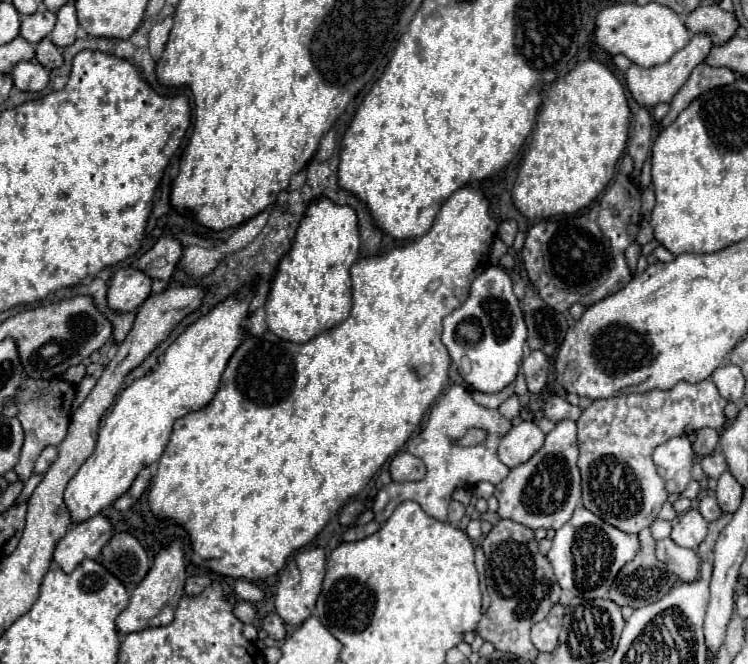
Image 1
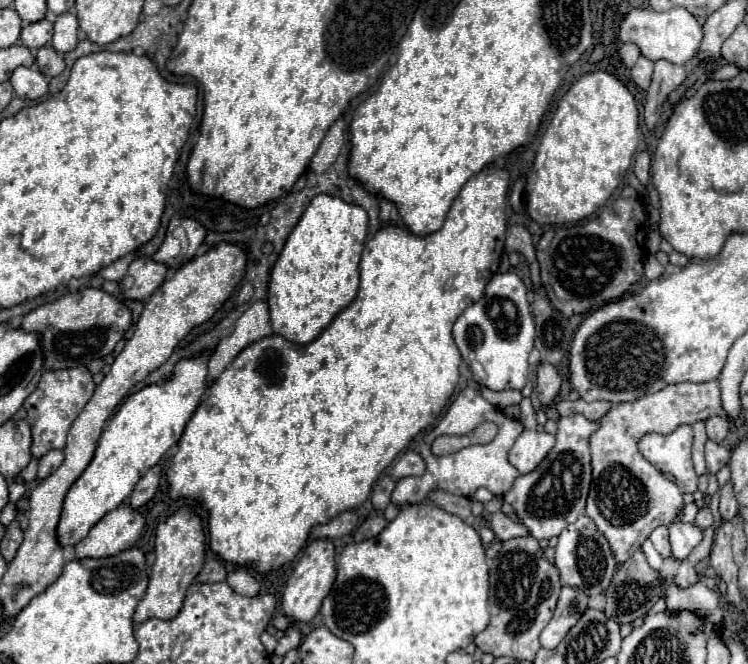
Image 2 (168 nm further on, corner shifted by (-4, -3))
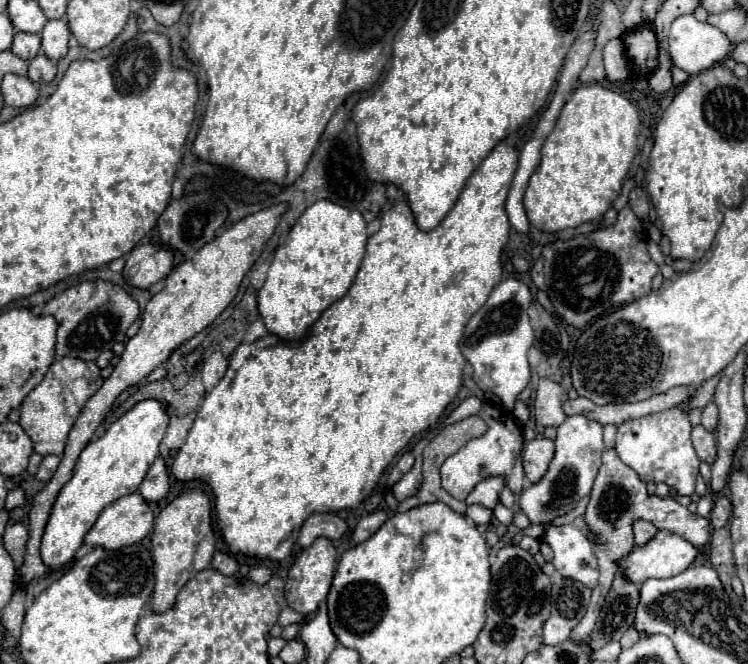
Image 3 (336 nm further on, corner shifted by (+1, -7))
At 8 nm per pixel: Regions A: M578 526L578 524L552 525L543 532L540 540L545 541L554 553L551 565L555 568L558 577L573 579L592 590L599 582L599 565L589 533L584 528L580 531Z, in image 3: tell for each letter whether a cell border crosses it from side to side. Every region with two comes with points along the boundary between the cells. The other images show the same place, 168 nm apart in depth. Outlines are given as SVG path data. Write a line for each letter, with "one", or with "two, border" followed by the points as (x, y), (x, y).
A: one

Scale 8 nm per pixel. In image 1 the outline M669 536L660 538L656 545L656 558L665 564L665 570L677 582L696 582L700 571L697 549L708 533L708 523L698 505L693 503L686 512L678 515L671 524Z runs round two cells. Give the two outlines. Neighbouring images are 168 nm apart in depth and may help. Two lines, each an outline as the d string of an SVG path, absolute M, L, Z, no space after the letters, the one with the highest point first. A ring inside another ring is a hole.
M693 503L686 512L679 514L670 527L669 536L671 539L679 546L694 551L697 551L708 533L707 520L703 518L696 503Z
M670 536L660 538L656 545L656 558L665 564L665 570L673 575L677 582L696 582L700 571L700 556L697 551L683 548Z

